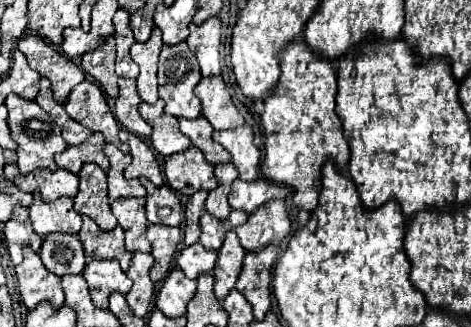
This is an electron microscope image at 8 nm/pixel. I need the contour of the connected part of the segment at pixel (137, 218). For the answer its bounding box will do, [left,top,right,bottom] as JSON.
[111,199,151,253]

